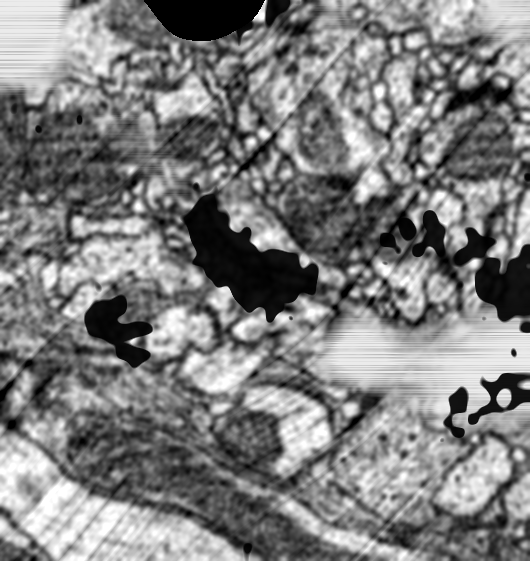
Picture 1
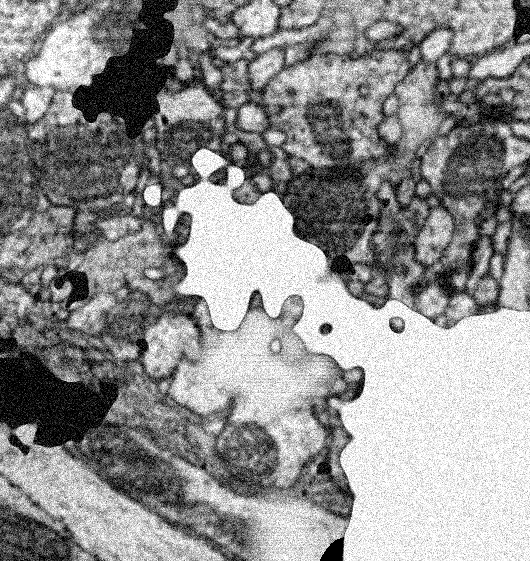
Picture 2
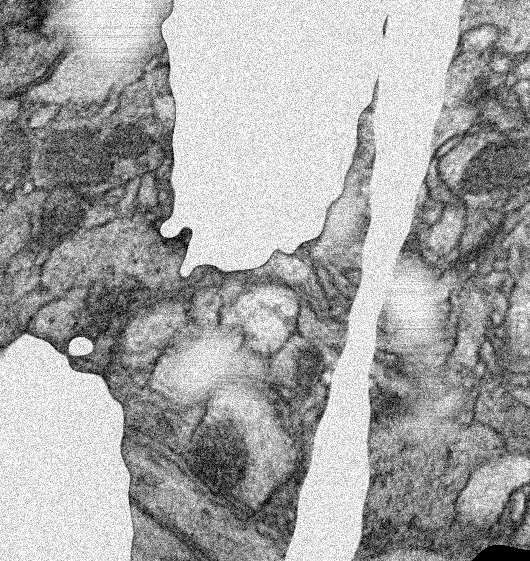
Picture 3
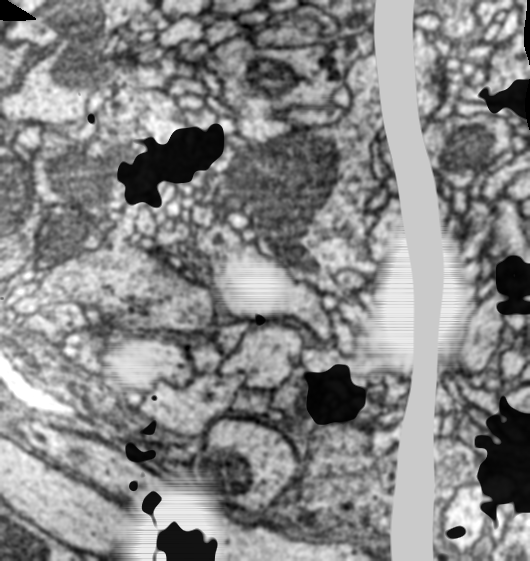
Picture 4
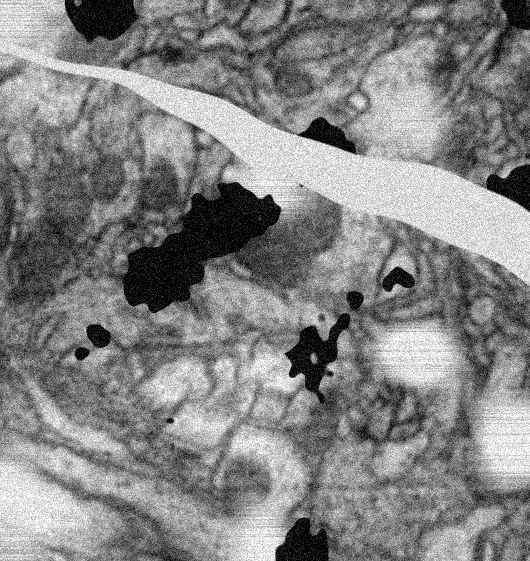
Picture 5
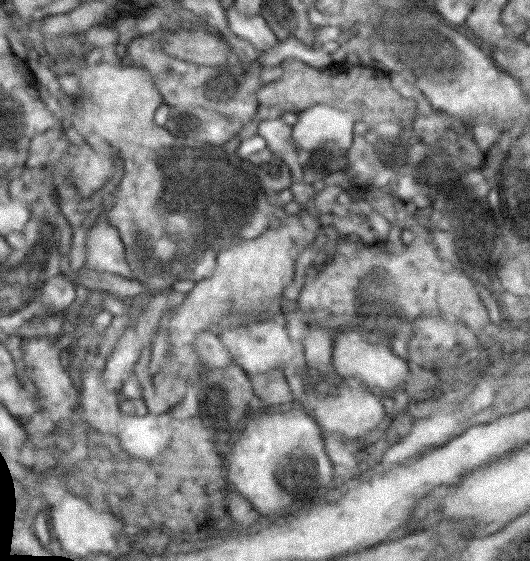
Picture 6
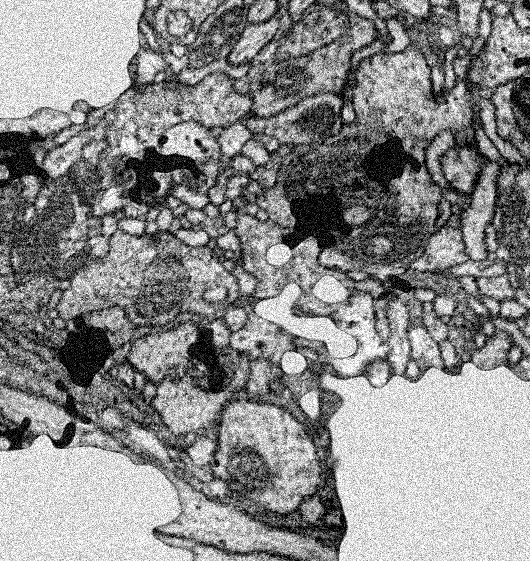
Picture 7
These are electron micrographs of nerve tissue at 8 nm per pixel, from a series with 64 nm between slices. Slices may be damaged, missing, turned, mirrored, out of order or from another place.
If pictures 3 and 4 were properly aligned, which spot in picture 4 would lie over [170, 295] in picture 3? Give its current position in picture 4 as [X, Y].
[169, 327]

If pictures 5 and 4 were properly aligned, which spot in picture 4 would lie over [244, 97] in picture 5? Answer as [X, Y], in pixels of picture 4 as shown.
[211, 93]

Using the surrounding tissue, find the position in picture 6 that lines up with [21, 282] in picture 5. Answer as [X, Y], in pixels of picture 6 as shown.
[484, 248]

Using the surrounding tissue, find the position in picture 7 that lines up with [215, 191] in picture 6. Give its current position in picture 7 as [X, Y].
[326, 182]

